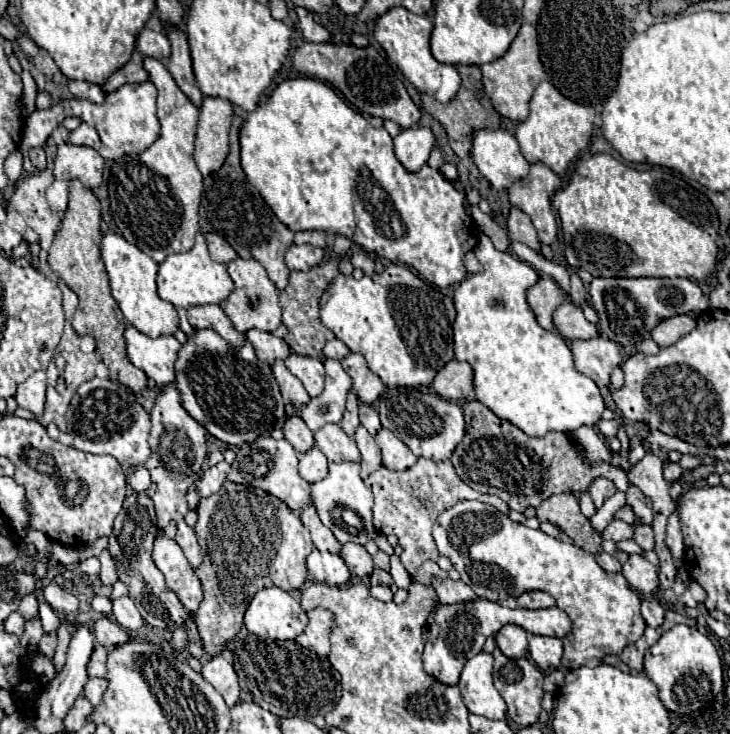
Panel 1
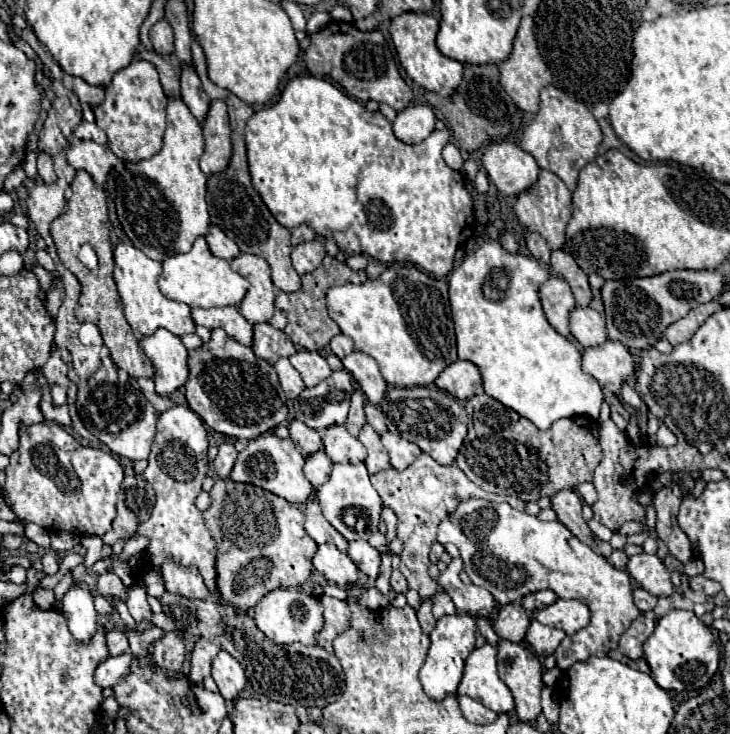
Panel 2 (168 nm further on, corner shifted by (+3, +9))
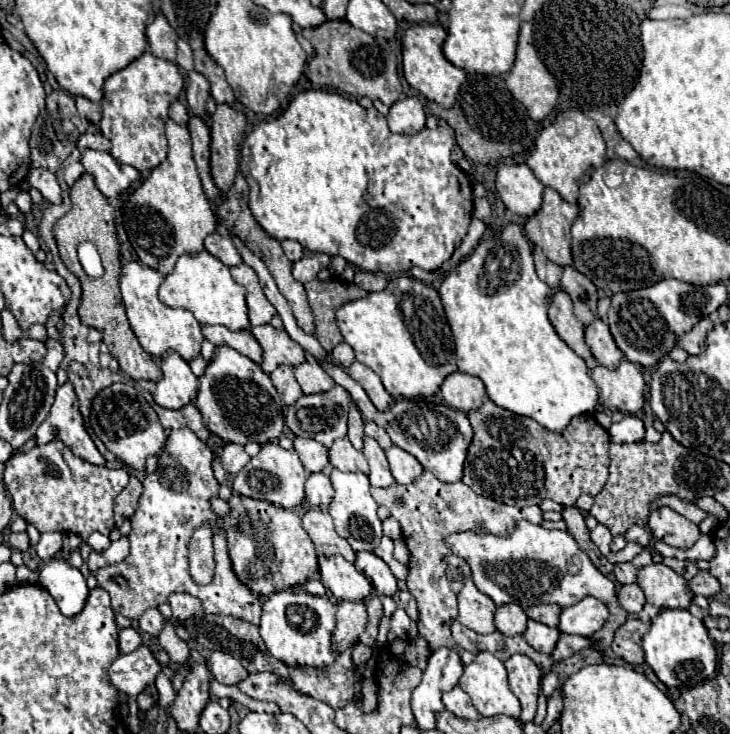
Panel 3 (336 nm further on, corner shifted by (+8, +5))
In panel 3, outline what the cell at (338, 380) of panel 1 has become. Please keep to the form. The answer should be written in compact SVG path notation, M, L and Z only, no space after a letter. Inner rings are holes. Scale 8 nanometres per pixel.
M335 385L331 391L327 393L315 393L315 395L303 395L297 403L295 403L295 409L293 405L285 409L285 423L287 427L301 435L301 437L309 437L309 439L315 439L319 441L321 445L329 447L335 439L339 437L345 437L347 435L347 411L351 407L351 395L341 387L341 385Z

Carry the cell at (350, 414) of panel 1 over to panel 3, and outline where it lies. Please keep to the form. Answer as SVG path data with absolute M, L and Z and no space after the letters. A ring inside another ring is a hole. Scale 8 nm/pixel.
M351 405L351 409L349 409L347 439L353 443L355 449L363 447L363 417L361 417L361 413L359 413L359 409L355 405Z

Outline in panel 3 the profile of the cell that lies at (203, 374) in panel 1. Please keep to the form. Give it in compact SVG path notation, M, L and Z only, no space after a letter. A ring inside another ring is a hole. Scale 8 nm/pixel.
M227 345L215 347L213 359L209 361L205 373L197 379L193 403L201 411L205 427L229 443L267 443L277 439L285 427L283 401L269 375L263 373L255 361Z

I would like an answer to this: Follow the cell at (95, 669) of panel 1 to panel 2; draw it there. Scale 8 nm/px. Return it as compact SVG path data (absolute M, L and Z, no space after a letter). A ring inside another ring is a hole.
M112 629L112 631L108 631L106 639L108 639L108 651L110 651L112 657L116 657L116 655L120 655L120 653L126 653L126 651L130 649L126 633L120 631L120 629Z

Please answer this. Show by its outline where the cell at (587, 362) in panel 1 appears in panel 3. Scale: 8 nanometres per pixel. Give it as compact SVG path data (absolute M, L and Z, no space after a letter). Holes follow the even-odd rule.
M627 359L615 369L597 365L591 369L591 379L601 391L601 405L621 413L637 413L645 403L645 381L641 371Z

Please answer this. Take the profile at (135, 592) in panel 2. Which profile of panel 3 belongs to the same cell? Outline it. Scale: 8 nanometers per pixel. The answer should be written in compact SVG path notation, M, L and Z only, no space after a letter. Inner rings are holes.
M147 609L147 613L143 613L143 617L139 617L139 629L149 633L149 635L159 635L159 631L163 629L165 625L165 619L163 615L157 611L157 609Z

